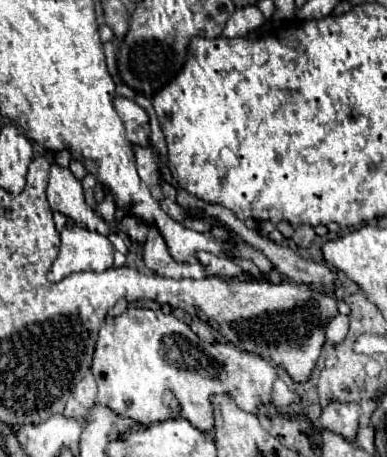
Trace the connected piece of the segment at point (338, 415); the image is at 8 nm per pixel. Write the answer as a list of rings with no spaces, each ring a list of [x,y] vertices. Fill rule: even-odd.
[[[331,401],[323,407],[319,423],[323,429],[331,429],[333,433],[339,433],[351,441],[359,429],[359,405]]]

